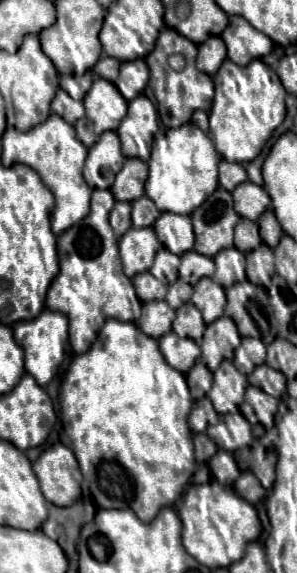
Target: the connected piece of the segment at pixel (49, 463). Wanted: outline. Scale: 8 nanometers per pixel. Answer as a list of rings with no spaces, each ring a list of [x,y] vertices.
[[[53,444],[33,463],[45,499],[57,507],[69,507],[81,497],[82,474],[71,449]]]

